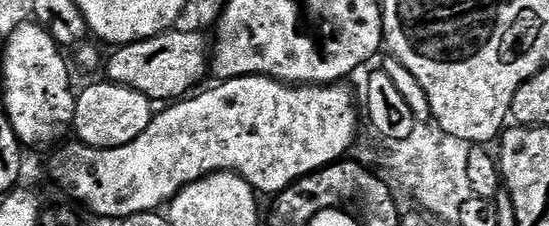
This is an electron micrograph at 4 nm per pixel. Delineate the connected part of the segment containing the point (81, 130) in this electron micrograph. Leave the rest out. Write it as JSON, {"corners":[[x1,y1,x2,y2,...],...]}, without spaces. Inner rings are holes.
{"corners":[[102,81,85,87,77,95,72,130,76,138,92,147,127,145,147,129,155,114,154,104,143,93,118,83]]}

